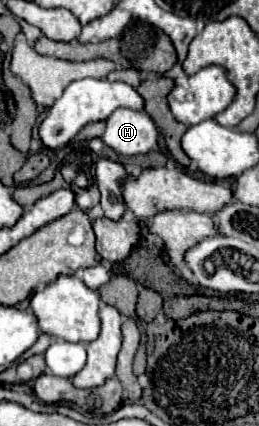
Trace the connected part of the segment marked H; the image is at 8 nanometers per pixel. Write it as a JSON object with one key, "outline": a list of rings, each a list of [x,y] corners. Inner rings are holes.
{"outline":[[[116,109],[106,119],[102,141],[120,155],[140,155],[156,149],[158,129],[146,111]]]}

